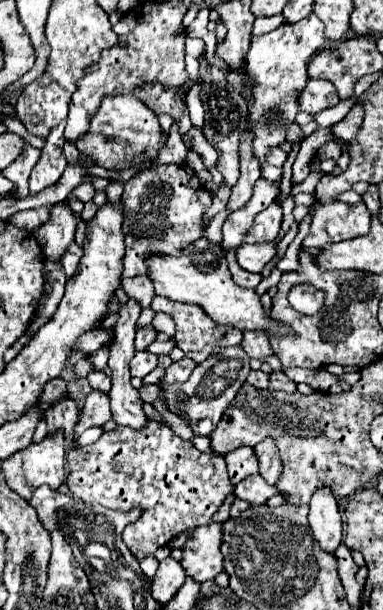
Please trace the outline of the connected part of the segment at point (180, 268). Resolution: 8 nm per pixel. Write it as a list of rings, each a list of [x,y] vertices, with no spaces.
[[[200,238],[194,244],[186,246],[184,256],[180,258],[152,254],[148,258],[148,270],[148,276],[152,278],[158,296],[198,304],[220,326],[234,328],[240,332],[262,330],[268,336],[282,334],[282,330],[290,330],[290,326],[282,326],[282,322],[274,322],[274,318],[270,318],[270,314],[262,308],[260,296],[254,288],[242,288],[232,280],[226,256],[222,254],[220,246],[214,246],[206,238]]]

